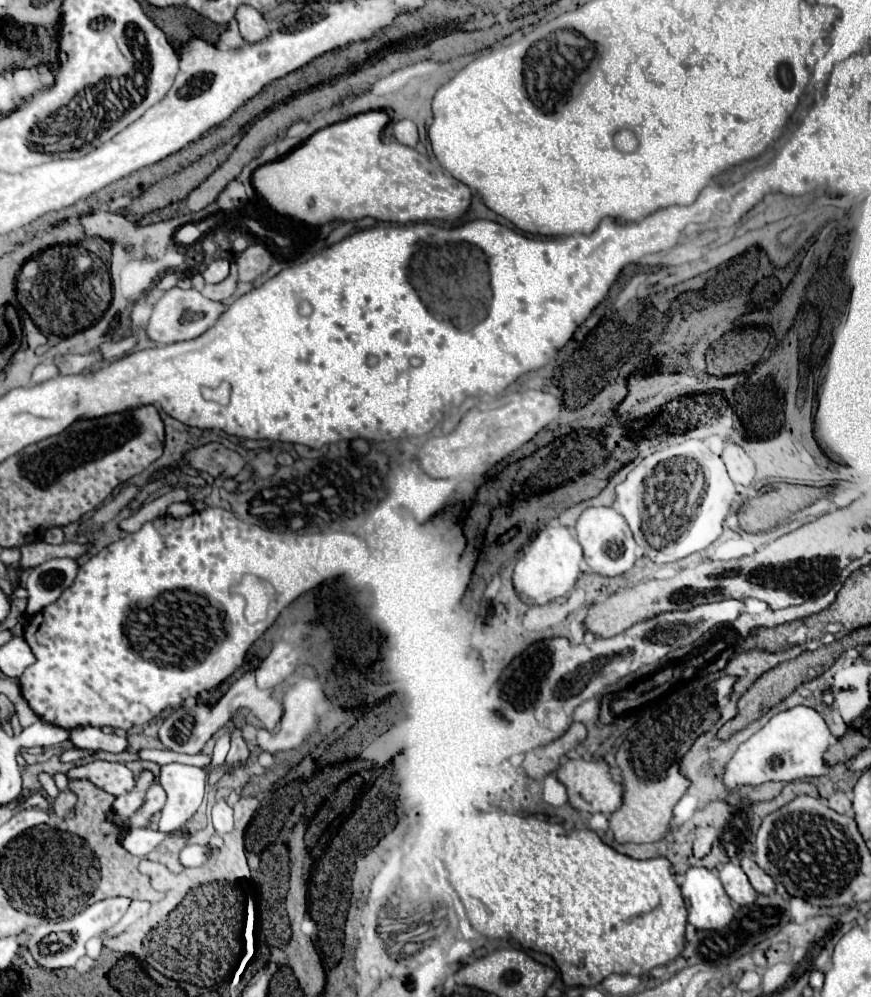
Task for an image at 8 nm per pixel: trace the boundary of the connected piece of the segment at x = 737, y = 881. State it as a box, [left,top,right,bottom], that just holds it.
[717,863,757,905]

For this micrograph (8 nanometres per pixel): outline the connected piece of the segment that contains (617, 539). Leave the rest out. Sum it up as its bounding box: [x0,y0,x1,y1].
[577,507,637,577]

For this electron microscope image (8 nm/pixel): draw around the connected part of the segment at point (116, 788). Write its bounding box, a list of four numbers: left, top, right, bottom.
[67,761,135,795]

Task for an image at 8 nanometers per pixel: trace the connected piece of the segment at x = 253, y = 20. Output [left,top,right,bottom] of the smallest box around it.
[237,7,271,43]

